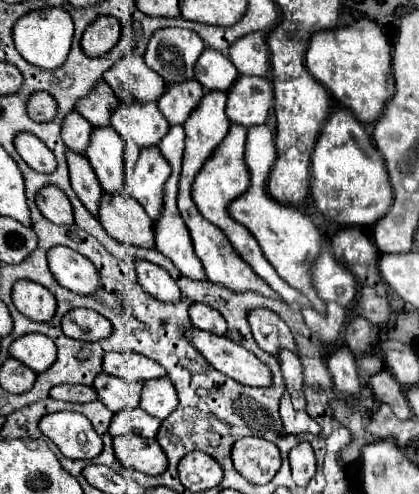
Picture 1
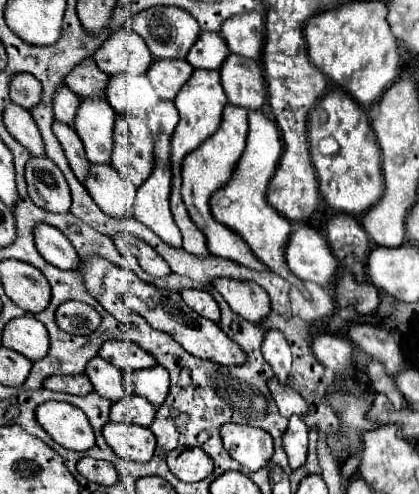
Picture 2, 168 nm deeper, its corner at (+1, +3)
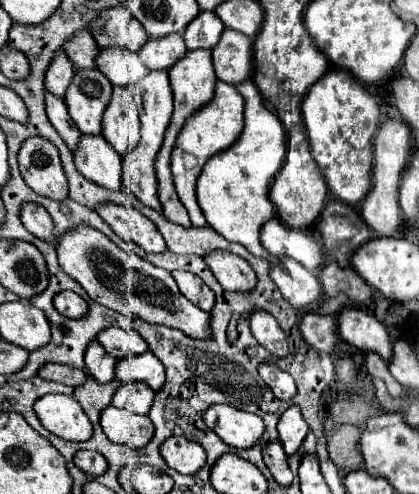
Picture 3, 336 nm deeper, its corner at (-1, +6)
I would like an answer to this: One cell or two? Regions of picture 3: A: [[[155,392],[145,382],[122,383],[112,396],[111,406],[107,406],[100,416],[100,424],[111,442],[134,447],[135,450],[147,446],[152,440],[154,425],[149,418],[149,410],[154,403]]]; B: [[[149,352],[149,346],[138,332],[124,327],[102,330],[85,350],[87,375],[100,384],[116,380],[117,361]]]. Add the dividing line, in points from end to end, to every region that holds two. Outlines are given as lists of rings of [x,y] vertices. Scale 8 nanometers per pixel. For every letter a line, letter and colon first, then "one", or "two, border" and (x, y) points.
A: two, border (111, 405), (130, 411), (148, 415)
B: two, border (95, 338), (105, 350), (117, 360)

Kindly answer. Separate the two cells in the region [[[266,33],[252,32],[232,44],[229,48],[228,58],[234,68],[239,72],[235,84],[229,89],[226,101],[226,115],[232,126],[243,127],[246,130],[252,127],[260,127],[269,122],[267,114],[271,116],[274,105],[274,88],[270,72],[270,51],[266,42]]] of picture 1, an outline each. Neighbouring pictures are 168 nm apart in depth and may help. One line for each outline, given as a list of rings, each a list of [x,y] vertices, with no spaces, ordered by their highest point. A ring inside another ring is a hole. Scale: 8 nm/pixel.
[[[252,32],[232,44],[228,58],[240,75],[269,77],[270,51],[266,42],[266,33]]]
[[[239,75],[226,93],[226,115],[232,126],[246,130],[269,122],[274,105],[274,88],[271,78]]]

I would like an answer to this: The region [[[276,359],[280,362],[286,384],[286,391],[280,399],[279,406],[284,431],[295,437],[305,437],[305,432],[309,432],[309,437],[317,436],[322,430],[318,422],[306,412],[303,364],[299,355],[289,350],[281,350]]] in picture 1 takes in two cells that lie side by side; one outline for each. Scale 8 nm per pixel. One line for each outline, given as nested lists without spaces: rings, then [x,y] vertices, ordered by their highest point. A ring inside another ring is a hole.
[[[281,350],[276,357],[280,362],[281,373],[286,384],[286,391],[291,397],[294,408],[306,410],[306,399],[304,396],[303,364],[299,355],[289,350]]]
[[[285,391],[280,399],[279,415],[281,417],[284,431],[293,434],[295,437],[305,437],[303,434],[309,432],[307,436],[317,436],[322,430],[318,422],[315,421],[306,410],[297,411],[292,404],[291,397]]]

